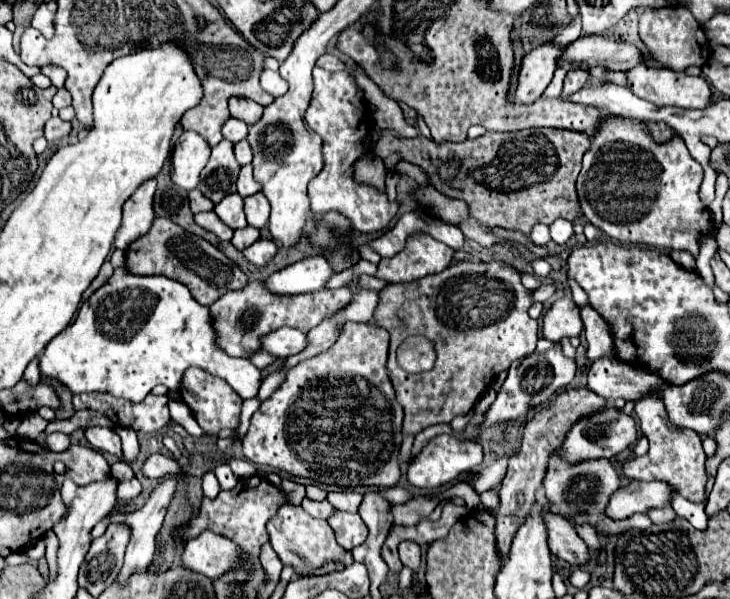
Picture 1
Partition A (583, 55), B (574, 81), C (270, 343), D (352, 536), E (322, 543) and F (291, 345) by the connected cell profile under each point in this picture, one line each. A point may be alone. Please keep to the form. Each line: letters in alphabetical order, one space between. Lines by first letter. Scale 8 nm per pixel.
A
B
C F
D
E

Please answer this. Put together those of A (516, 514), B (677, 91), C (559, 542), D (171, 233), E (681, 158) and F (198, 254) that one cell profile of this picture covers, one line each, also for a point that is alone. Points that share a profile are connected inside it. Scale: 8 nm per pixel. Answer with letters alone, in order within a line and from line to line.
A
B
C
D F
E

